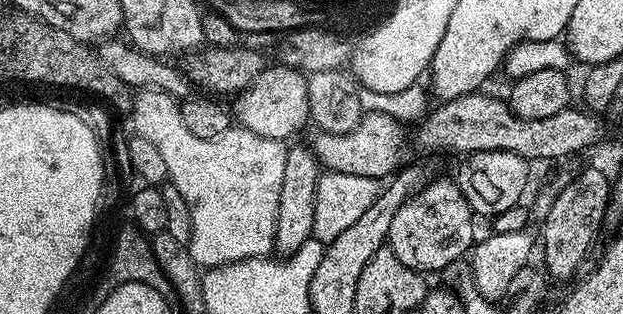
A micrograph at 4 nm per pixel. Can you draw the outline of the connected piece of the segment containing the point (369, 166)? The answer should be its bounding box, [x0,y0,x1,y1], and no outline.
[309,112,407,180]

